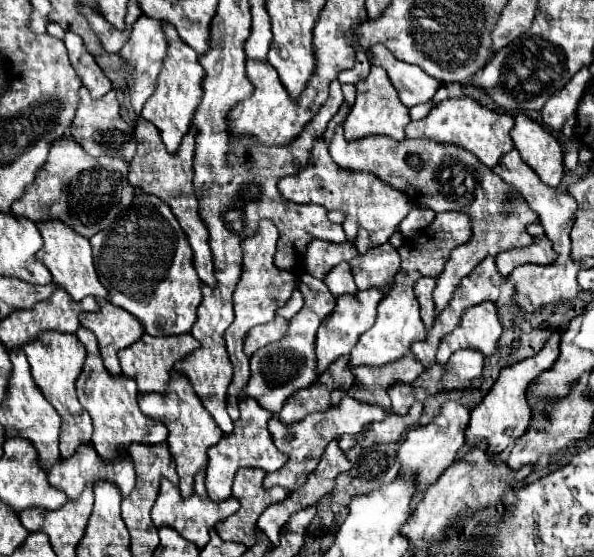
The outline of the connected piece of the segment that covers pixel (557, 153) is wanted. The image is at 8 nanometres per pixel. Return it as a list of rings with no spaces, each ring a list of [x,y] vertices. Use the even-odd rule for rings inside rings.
[[[517,115],[515,127],[511,131],[515,149],[521,153],[521,159],[533,167],[543,183],[557,187],[563,177],[563,151],[551,131],[541,127],[527,115]]]

